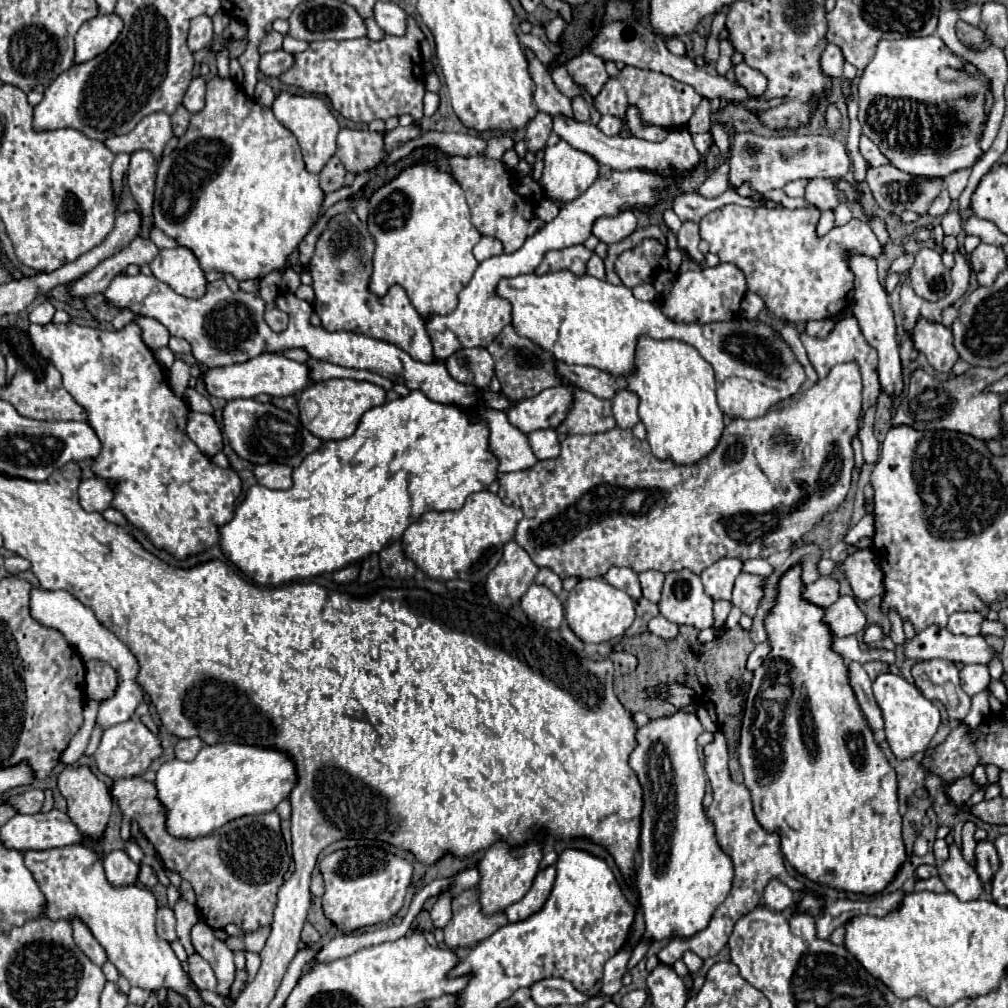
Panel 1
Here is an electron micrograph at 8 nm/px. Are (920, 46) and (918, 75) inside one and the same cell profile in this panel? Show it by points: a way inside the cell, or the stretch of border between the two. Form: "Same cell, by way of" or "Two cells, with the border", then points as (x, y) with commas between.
Same cell, by way of (922, 61)

